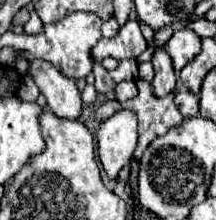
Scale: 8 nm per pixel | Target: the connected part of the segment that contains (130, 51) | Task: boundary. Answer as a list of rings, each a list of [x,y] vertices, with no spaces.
[[[130,19],[116,37],[112,39],[100,39],[96,47],[92,49],[94,61],[104,61],[106,57],[114,57],[118,61],[122,59],[136,59],[146,49],[146,41],[142,37],[138,19]]]

